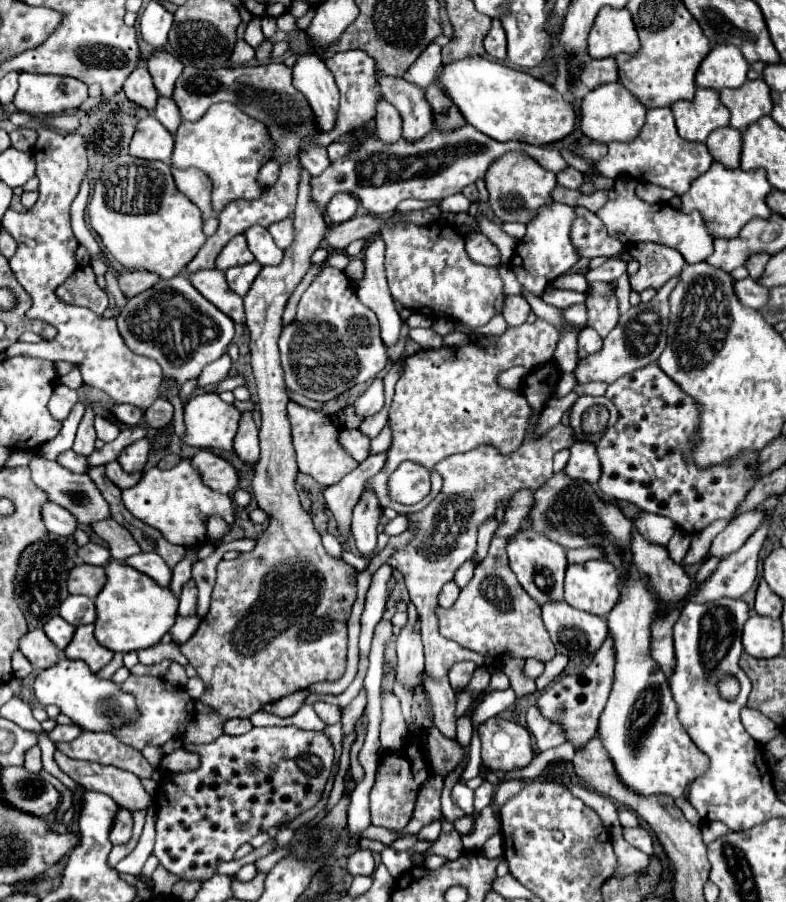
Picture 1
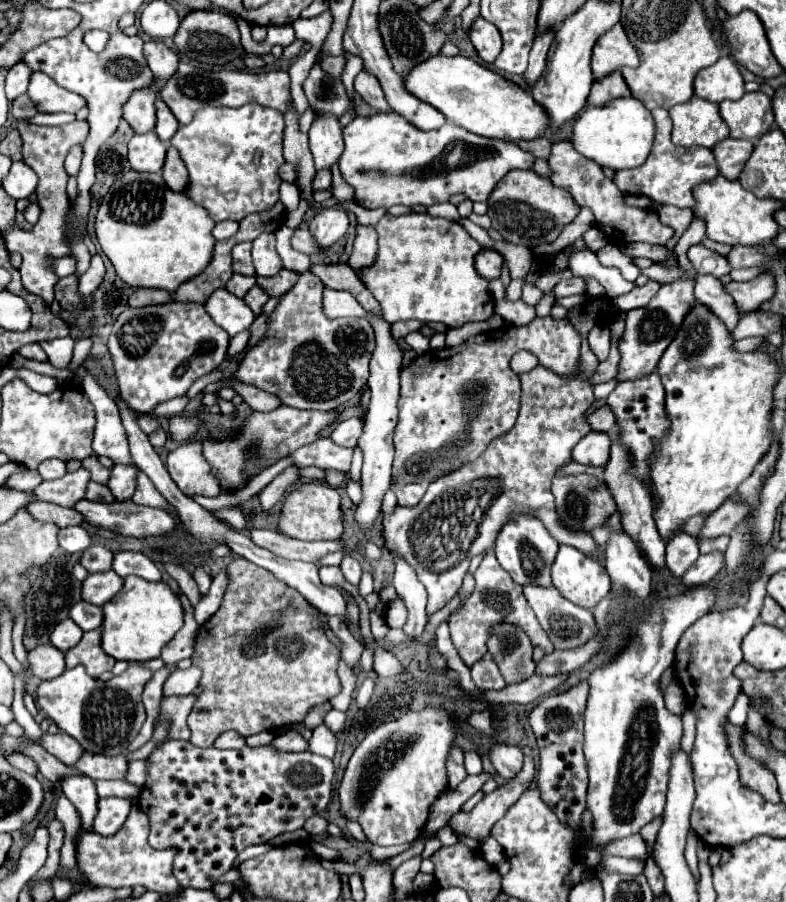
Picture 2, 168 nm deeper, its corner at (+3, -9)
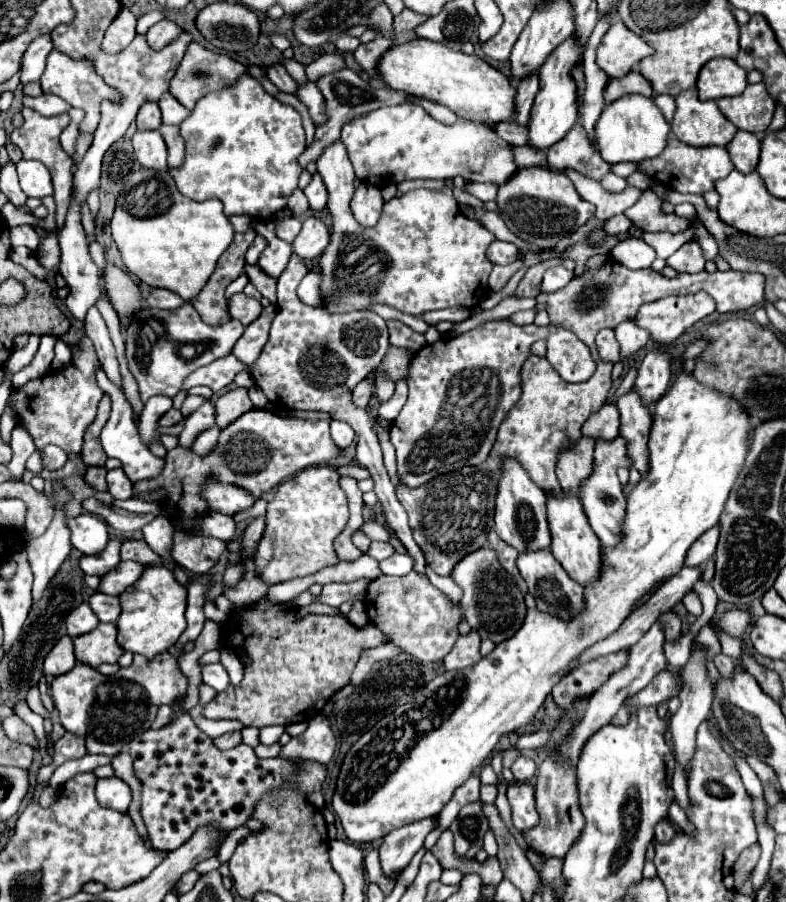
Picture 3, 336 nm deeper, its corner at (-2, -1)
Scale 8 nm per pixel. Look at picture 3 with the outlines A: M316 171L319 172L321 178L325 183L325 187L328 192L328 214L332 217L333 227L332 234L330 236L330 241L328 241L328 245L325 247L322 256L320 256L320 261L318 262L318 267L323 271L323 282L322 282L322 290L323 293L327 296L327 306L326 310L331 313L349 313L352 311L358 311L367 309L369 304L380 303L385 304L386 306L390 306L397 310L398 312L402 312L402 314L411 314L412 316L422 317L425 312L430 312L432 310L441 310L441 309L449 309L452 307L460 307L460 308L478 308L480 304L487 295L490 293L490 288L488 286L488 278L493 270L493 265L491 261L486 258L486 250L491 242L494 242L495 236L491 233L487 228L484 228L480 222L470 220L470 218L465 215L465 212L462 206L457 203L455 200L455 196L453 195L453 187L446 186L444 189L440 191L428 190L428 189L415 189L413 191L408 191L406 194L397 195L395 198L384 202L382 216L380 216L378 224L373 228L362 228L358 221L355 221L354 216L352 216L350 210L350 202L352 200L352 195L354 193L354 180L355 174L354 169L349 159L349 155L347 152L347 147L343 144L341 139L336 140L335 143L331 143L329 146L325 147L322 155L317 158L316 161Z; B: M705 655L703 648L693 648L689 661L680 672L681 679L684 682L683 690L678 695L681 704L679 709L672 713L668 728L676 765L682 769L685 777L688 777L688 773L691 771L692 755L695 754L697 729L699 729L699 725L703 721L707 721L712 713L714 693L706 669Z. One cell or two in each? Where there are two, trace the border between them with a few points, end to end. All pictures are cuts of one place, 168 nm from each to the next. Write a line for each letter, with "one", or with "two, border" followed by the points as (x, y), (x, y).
A: one
B: one

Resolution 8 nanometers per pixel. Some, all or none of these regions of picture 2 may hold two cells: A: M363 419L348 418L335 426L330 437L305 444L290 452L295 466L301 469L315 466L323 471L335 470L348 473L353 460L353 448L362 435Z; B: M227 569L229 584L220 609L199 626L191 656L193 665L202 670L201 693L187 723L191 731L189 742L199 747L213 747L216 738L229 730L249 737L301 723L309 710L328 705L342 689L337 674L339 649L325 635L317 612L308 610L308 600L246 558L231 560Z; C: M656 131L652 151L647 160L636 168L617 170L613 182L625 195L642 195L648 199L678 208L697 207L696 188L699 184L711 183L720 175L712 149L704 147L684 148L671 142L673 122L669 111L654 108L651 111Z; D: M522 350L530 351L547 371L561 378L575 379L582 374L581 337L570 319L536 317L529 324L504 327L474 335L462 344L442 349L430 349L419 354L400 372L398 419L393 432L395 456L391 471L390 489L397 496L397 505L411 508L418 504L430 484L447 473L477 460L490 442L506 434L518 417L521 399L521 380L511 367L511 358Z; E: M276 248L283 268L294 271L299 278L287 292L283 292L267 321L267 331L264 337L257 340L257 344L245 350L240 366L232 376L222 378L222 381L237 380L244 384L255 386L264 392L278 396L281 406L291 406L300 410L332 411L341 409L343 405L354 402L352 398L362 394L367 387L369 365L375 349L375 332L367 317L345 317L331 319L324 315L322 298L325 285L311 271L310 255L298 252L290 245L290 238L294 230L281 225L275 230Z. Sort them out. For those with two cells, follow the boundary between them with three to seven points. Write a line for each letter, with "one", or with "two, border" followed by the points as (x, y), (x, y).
A: two, border (328, 437), (339, 446), (352, 449)
B: one
C: one
D: one
E: one

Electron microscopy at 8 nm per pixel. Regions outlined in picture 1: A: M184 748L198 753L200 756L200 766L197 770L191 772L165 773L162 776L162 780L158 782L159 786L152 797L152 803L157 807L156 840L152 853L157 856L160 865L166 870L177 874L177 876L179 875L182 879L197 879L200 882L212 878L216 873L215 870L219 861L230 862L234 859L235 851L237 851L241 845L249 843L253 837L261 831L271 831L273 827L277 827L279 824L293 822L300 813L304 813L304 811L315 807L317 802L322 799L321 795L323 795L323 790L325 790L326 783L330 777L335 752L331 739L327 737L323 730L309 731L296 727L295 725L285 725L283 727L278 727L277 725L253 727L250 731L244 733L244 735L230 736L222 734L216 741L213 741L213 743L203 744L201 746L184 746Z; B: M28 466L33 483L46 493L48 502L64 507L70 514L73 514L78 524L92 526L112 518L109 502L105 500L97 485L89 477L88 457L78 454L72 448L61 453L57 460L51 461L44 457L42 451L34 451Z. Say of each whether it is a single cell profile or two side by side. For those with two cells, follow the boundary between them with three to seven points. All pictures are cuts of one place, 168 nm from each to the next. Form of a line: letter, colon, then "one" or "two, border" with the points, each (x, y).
A: one
B: two, border (57, 460), (69, 470), (87, 474)

